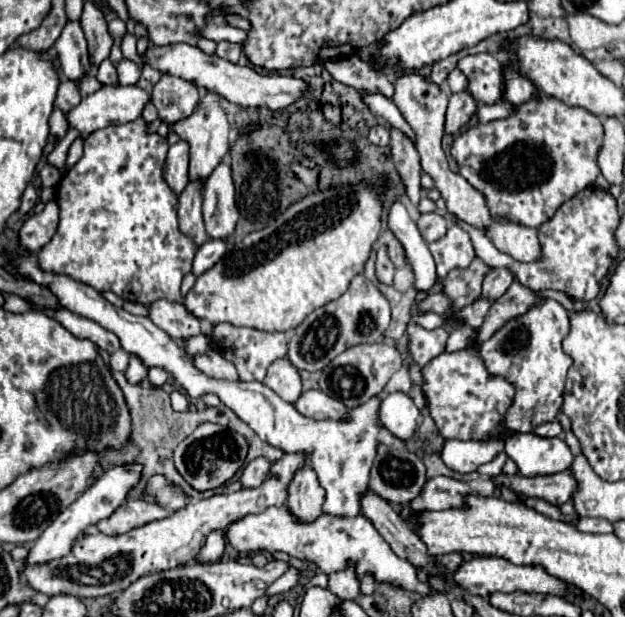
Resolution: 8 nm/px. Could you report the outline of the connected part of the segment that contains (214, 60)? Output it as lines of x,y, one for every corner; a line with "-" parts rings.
188,44
158,46
154,50
148,48
148,52
144,54
144,62
152,64
152,68
156,68
160,72
168,72
172,76
192,80
194,84
198,84
206,90
214,90
220,96
224,96
228,102
238,104
238,106
256,106
256,108
266,106
270,110
280,110
280,108
290,106
292,102
296,102
302,96
302,92
308,88
302,80
298,80
294,76
260,76
256,70
252,70
248,66
230,64
228,60
220,60
216,54
208,56
208,54
200,52
200,48
188,46

